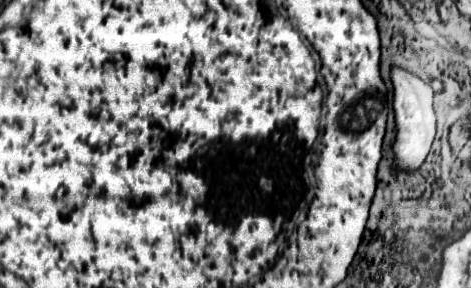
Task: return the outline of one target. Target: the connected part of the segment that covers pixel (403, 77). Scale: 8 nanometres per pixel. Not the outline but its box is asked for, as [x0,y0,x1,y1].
[391,68,435,170]

